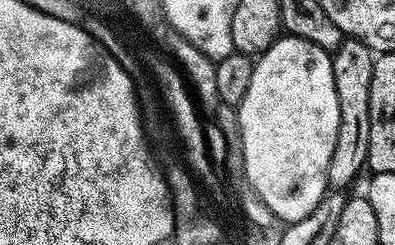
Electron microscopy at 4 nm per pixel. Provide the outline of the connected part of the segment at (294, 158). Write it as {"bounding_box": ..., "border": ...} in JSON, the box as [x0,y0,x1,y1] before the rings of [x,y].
{"bounding_box":[238,36,339,224],"border":[[[280,36],[275,39],[274,44],[263,54],[258,55],[255,67],[253,68],[253,80],[249,80],[249,92],[245,92],[245,100],[241,100],[238,109],[241,134],[241,144],[244,145],[245,154],[245,178],[253,186],[261,200],[271,209],[276,219],[283,221],[283,224],[290,224],[297,220],[305,220],[317,208],[317,204],[328,193],[327,169],[329,160],[333,156],[333,148],[337,144],[337,128],[339,127],[339,105],[337,104],[337,88],[333,84],[332,55],[322,50],[317,44],[313,44],[304,38],[292,38]]]}

